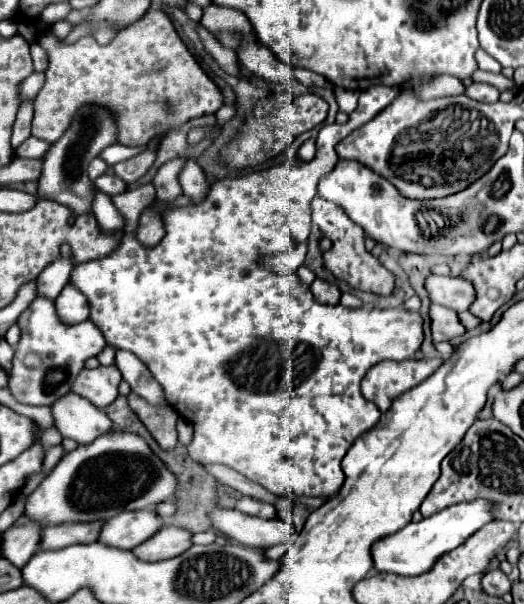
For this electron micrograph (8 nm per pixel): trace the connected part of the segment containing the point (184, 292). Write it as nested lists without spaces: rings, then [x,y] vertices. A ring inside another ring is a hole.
[[[323,126],[317,134],[317,156],[311,162],[295,160],[291,164],[273,166],[269,170],[253,172],[253,174],[247,174],[247,176],[241,176],[235,180],[215,182],[211,186],[209,198],[205,202],[201,202],[199,206],[175,206],[175,208],[163,210],[161,220],[165,226],[165,236],[155,248],[145,248],[139,242],[135,242],[135,238],[131,234],[123,234],[121,246],[113,254],[109,254],[107,258],[101,258],[101,260],[91,260],[91,262],[83,262],[83,264],[75,266],[71,272],[71,278],[69,278],[69,282],[81,294],[87,296],[89,306],[91,306],[91,320],[95,320],[95,324],[101,328],[101,332],[105,334],[105,340],[123,350],[135,352],[135,356],[143,364],[147,364],[153,378],[163,386],[167,400],[175,406],[179,416],[183,416],[185,420],[189,420],[193,424],[195,436],[193,436],[193,442],[187,446],[189,456],[199,464],[209,464],[209,462],[225,464],[279,497],[286,497],[288,494],[295,494],[296,497],[333,496],[341,488],[341,484],[343,484],[341,460],[343,460],[345,452],[355,442],[355,438],[361,436],[363,432],[367,432],[369,428],[373,428],[381,416],[379,408],[373,402],[367,402],[359,392],[359,382],[361,382],[363,374],[381,360],[413,358],[425,338],[423,316],[419,312],[411,312],[403,306],[389,308],[389,310],[379,310],[379,308],[349,310],[349,308],[343,308],[341,304],[339,306],[317,304],[313,300],[311,290],[299,282],[297,274],[275,276],[257,264],[257,258],[283,252],[283,250],[287,250],[287,246],[302,245],[302,243],[307,245],[307,242],[299,242],[299,238],[307,240],[311,224],[297,222],[297,218],[311,218],[311,200],[317,196],[315,186],[331,170],[331,166],[335,166],[335,162],[337,162],[335,144],[341,138],[345,138],[351,130],[355,130],[355,126]]]

